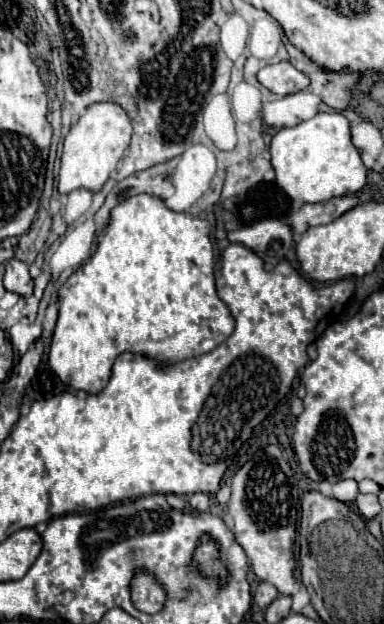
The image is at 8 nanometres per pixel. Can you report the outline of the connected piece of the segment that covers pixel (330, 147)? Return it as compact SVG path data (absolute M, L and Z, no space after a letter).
M318 113L300 125L280 129L270 141L270 155L278 187L300 203L354 195L366 185L366 167L350 141L348 119L342 113Z

